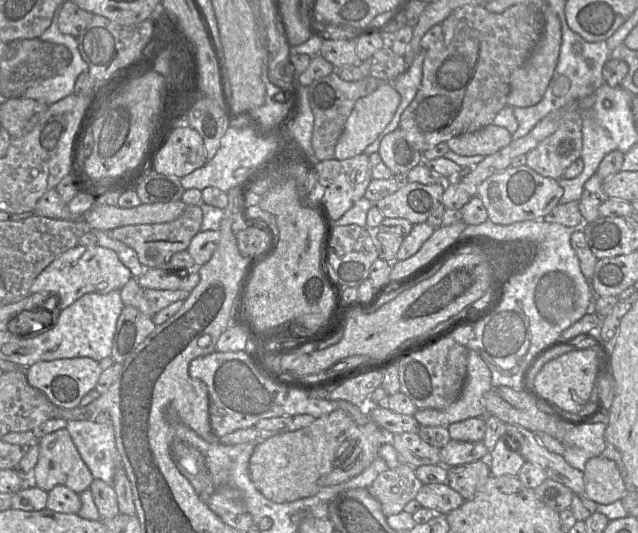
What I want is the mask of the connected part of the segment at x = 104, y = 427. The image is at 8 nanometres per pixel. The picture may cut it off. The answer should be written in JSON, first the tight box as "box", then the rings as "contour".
{"box":[65,421,121,485],"contour":[[[67,421],[65,429],[69,432],[76,449],[95,479],[112,485],[116,468],[121,458],[116,447],[114,429],[111,422],[96,423],[92,421]]]}

